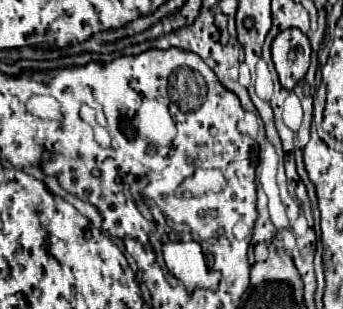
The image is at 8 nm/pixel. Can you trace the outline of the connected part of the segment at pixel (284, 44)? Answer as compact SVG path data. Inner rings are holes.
M297 28L283 30L273 40L271 54L273 54L273 64L279 74L281 84L287 90L295 88L295 84L305 78L307 68L309 68L311 44L309 44L307 36Z

